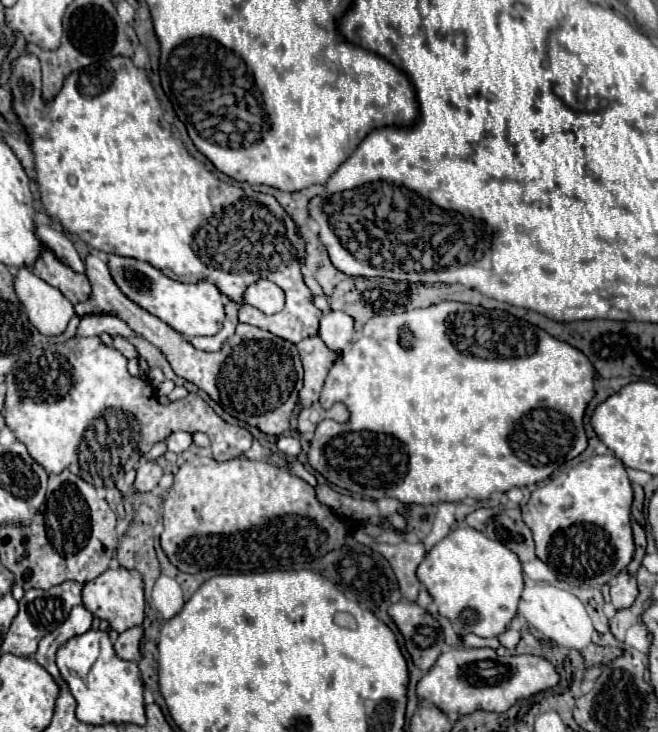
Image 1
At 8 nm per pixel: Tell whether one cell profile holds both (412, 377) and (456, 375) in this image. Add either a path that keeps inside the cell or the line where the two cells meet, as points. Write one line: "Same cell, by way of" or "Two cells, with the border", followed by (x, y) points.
Same cell, by way of (434, 374)

